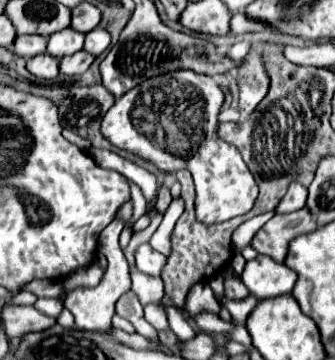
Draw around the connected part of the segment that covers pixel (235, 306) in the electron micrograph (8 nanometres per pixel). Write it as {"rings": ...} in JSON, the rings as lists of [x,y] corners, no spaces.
{"rings":[[[248,296],[246,300],[228,300],[228,298],[224,298],[224,306],[230,310],[230,314],[232,314],[232,318],[234,318],[234,322],[240,322],[240,324],[244,324],[246,322],[246,318],[248,318],[248,314],[250,314],[250,310],[256,306],[256,298],[254,296]]]}

